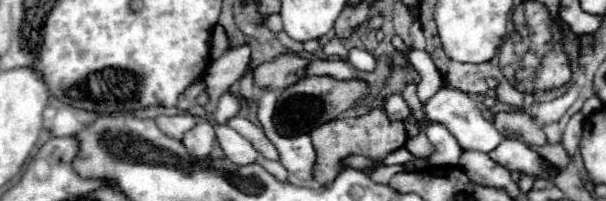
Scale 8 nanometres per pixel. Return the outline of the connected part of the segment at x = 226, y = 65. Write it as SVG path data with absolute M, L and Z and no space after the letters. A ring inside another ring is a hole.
M237 46L229 48L221 58L213 60L205 72L205 84L207 84L207 104L205 110L213 112L219 100L219 94L241 80L241 76L249 70L251 64L251 50L249 46Z

